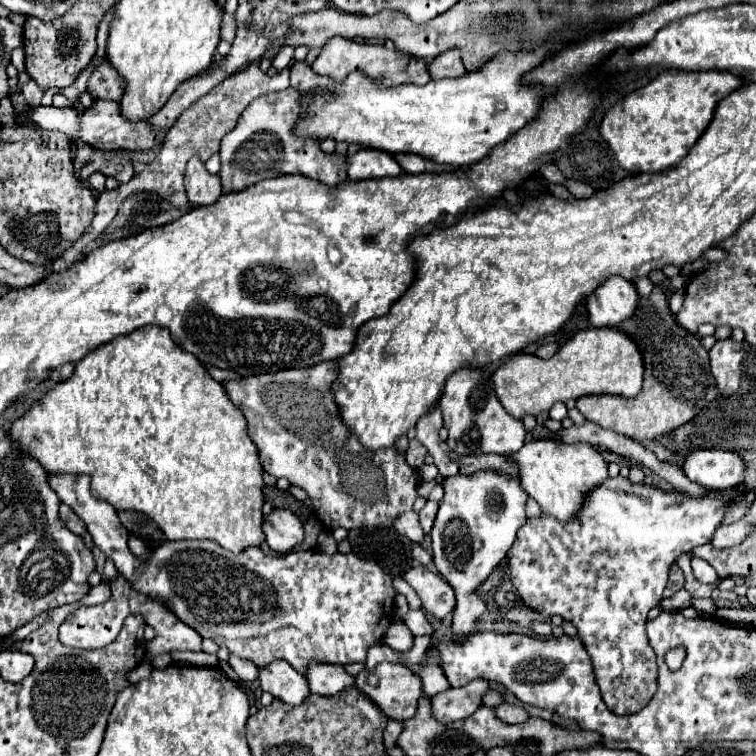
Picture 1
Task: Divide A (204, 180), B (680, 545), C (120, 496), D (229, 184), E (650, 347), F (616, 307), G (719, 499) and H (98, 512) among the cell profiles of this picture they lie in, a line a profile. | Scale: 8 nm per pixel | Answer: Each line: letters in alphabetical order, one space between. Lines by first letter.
A
B G
C
D
E
F
H

